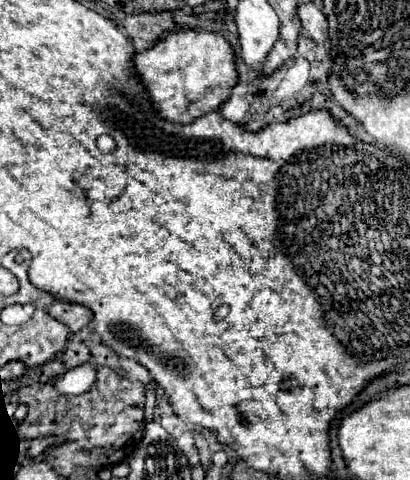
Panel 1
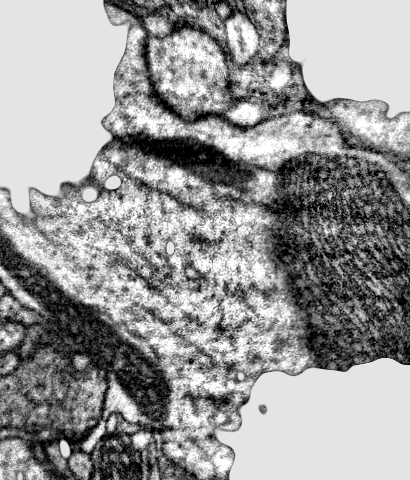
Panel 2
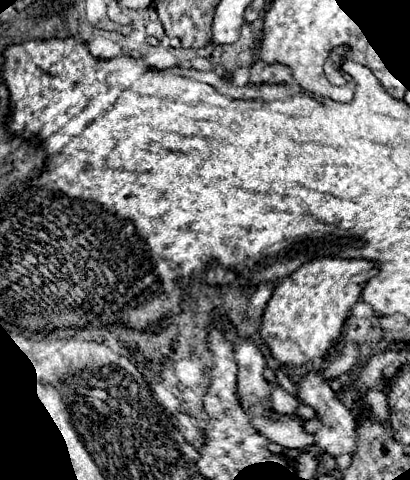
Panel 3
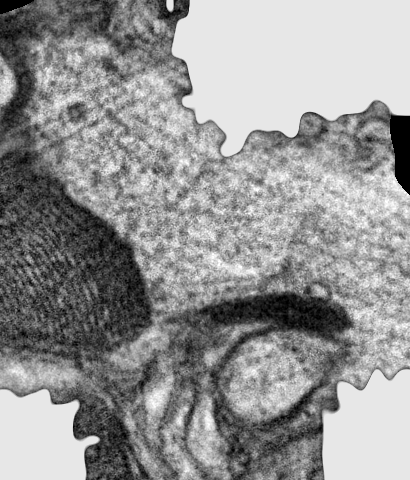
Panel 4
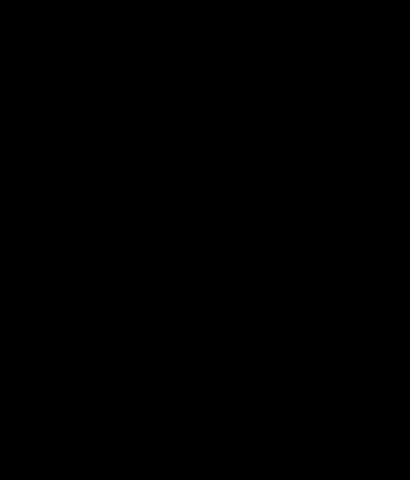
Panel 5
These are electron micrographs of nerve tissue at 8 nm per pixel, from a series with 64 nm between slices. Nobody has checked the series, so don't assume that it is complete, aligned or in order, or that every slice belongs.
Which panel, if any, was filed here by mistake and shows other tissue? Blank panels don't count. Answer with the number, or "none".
none

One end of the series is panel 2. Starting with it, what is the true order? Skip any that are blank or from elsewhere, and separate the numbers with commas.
2, 1, 4, 3

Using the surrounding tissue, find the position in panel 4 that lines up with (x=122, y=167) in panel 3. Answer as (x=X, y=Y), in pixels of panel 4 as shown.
(x=127, y=191)

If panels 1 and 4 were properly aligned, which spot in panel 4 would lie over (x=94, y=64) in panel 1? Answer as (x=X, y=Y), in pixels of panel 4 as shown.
(x=353, y=364)

